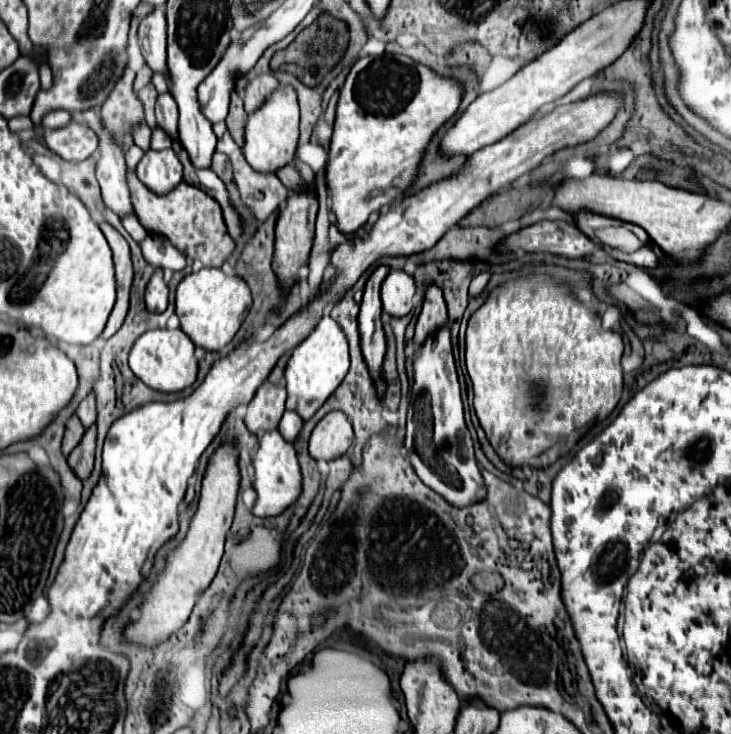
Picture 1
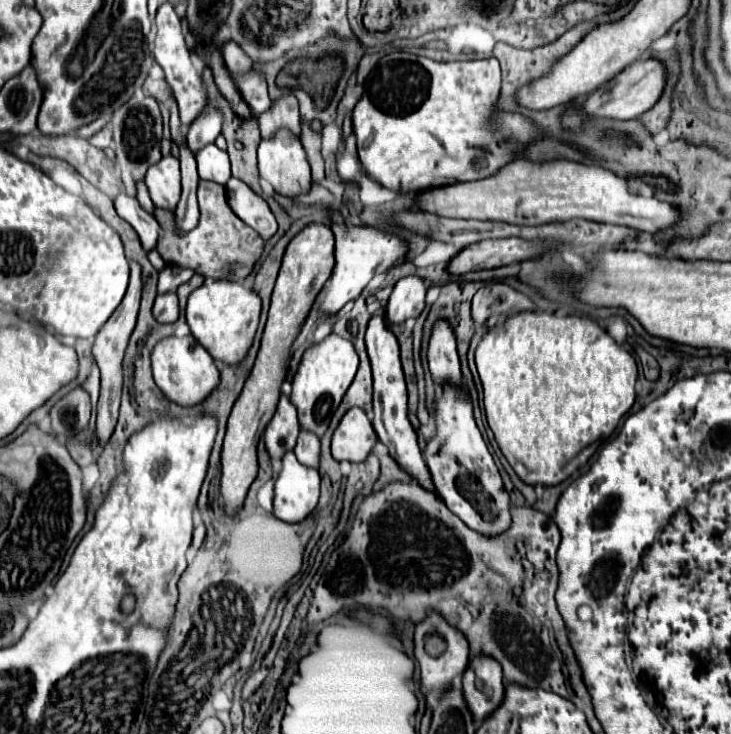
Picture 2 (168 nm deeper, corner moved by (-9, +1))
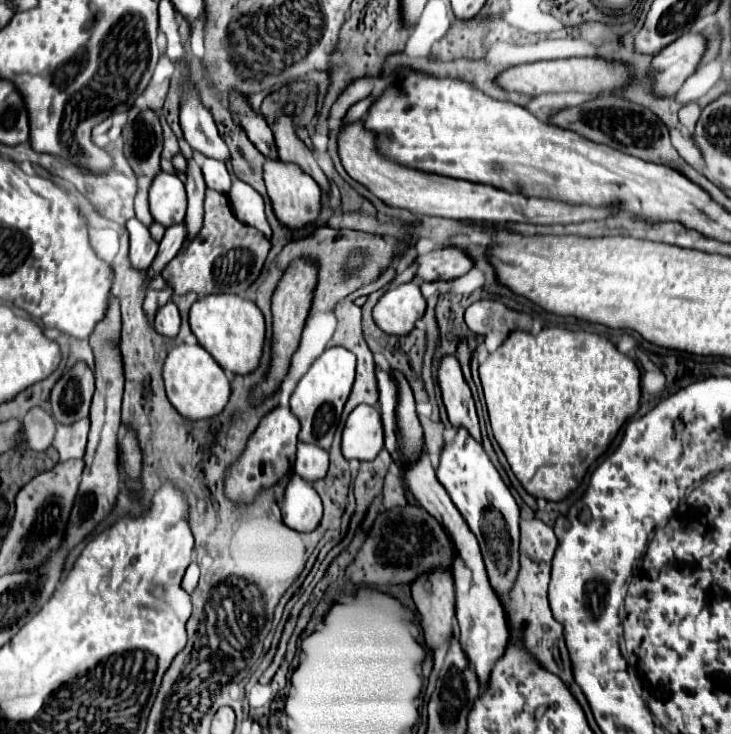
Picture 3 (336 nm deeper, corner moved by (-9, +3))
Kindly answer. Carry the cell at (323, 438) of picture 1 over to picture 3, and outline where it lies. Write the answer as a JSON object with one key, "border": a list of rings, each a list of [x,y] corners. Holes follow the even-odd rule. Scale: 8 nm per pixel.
{"border":[[[359,405],[345,423],[341,451],[347,459],[373,461],[383,449],[383,425],[379,411],[371,405]]]}

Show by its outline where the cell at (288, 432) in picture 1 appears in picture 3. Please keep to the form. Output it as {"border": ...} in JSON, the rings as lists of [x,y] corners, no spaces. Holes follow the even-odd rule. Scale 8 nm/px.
{"border":[[[297,443],[297,459],[295,459],[295,473],[299,473],[307,481],[321,479],[329,469],[329,455],[319,445]]]}

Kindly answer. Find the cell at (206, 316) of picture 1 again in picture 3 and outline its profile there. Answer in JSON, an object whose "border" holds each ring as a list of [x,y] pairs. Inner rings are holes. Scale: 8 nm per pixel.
{"border":[[[233,293],[203,295],[191,305],[189,325],[197,341],[225,371],[245,375],[259,365],[265,341],[265,319],[251,299],[243,299]]]}

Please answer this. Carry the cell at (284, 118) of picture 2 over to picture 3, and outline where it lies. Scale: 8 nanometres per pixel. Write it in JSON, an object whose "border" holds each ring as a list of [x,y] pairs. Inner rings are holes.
{"border":[[[279,115],[275,119],[275,123],[271,125],[271,129],[273,129],[275,143],[277,143],[279,159],[297,163],[305,173],[309,173],[321,185],[323,191],[329,191],[329,179],[321,171],[321,167],[319,167],[317,159],[313,157],[311,149],[297,137],[293,119],[287,117],[287,115]]]}

